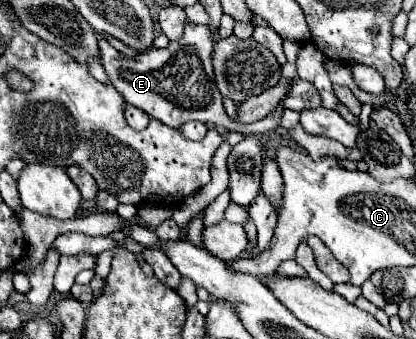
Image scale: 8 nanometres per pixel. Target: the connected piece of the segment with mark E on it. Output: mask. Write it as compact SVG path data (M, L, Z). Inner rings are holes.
M187 20L181 40L171 42L163 50L151 48L145 54L137 54L135 58L125 58L105 38L99 38L99 48L101 64L109 76L109 82L125 98L127 104L141 108L151 118L171 128L179 128L183 122L189 120L199 120L215 128L227 128L231 132L241 128L241 124L235 124L227 116L215 84L215 74L211 66L213 32L209 26L193 24Z

